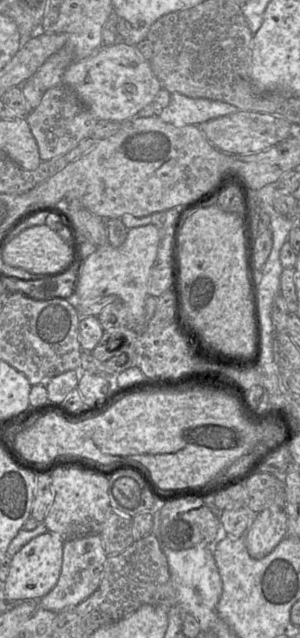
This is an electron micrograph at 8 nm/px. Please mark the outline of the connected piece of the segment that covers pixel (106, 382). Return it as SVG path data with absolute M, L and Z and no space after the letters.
M80 369L77 389L85 406L101 406L118 390L116 377L101 377Z

